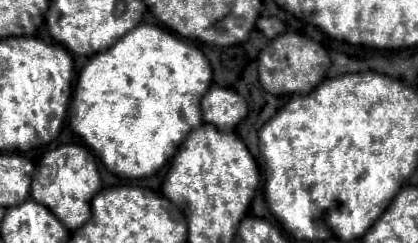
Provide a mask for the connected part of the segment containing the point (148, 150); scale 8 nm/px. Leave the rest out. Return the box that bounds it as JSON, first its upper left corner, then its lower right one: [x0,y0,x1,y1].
[69,24,211,178]

